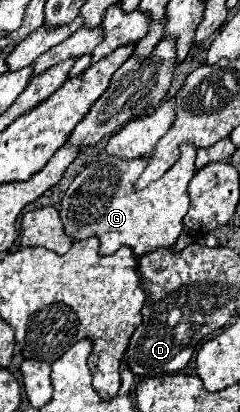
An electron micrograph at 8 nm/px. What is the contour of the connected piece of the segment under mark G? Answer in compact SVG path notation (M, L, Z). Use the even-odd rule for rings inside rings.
M192 145L180 147L180 159L158 181L150 183L142 191L134 191L132 185L140 177L146 159L120 161L114 157L98 155L68 187L60 203L60 221L64 233L72 239L100 239L100 255L114 255L120 247L130 247L136 257L152 253L160 247L172 249L182 233L182 219L190 207L188 183L194 175L196 149Z

